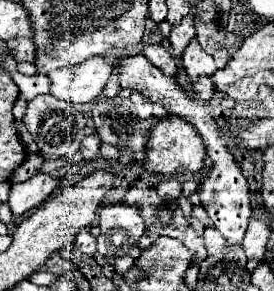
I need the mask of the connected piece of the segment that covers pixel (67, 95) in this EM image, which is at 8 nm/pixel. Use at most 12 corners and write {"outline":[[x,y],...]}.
{"outline":[[111,61],[51,71],[51,95],[85,105],[103,93]]}

